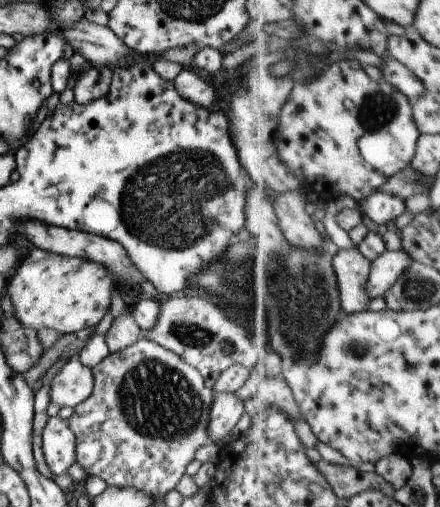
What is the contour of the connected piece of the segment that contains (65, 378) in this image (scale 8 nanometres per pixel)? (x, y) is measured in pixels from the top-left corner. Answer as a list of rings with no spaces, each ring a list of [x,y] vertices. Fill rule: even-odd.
[[[72,357],[50,381],[50,399],[60,408],[76,407],[92,395],[93,389],[91,368],[86,367],[78,357]]]

